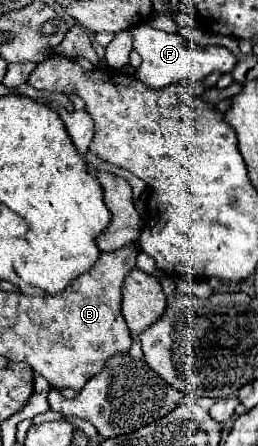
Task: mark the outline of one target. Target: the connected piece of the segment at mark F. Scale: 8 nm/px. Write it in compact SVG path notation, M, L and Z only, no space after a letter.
M150 25L132 27L132 33L134 33L134 49L142 57L142 63L136 69L136 77L150 89L162 89L182 79L202 81L214 71L230 73L236 65L236 57L226 47L220 47L220 45L192 47L180 33L164 33Z

